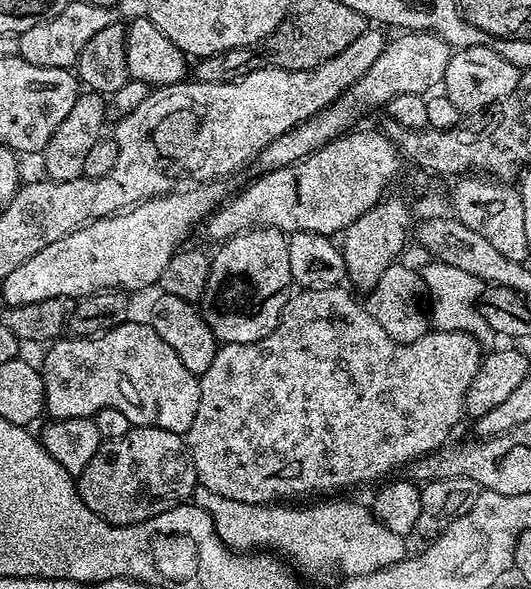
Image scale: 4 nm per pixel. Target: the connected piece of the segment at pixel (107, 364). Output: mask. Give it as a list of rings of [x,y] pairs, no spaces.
[[[124,320],[112,330],[106,330],[103,334],[97,334],[95,338],[64,336],[51,343],[47,347],[47,350],[48,355],[44,358],[42,373],[44,375],[44,404],[49,419],[91,418],[93,414],[97,414],[102,408],[118,408],[118,412],[122,412],[122,416],[130,419],[133,426],[166,428],[166,432],[174,432],[175,434],[184,436],[187,435],[190,424],[194,424],[194,415],[198,412],[198,400],[200,399],[199,377],[192,374],[190,368],[186,368],[186,364],[182,364],[182,360],[178,360],[177,354],[174,353],[174,348],[170,348],[170,344],[166,344],[166,340],[162,340],[162,336],[158,336],[158,332],[154,332],[154,328],[147,321],[128,322],[128,320]]]

